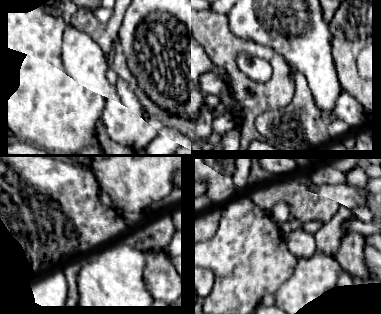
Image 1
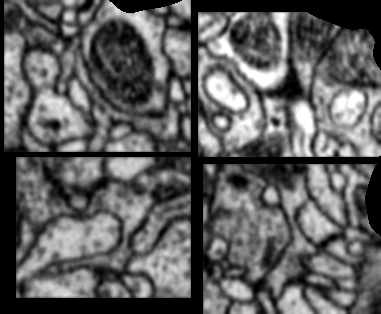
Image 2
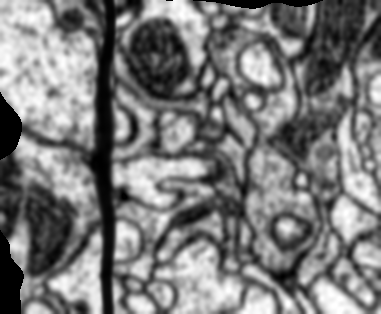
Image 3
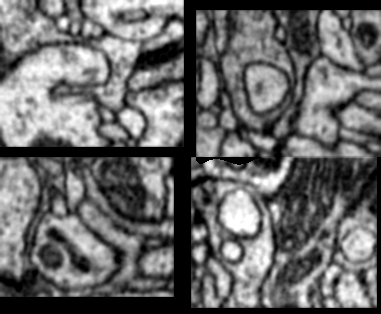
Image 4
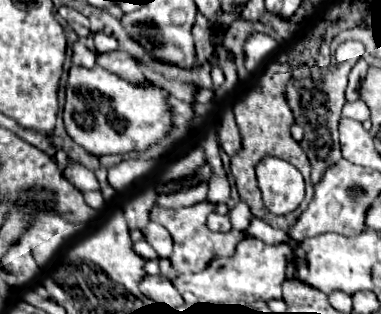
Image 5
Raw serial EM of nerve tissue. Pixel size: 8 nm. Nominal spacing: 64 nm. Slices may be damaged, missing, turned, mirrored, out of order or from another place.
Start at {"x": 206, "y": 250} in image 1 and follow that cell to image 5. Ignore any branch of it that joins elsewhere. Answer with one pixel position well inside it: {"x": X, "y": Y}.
{"x": 195, "y": 245}

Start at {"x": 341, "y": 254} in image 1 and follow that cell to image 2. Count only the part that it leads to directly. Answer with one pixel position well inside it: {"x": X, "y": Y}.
{"x": 293, "y": 305}

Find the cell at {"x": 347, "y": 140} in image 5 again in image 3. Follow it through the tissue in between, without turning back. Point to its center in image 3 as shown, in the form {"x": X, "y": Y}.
{"x": 355, "y": 181}

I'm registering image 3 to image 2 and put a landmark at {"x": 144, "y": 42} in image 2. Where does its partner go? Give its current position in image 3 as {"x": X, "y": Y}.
{"x": 185, "y": 39}

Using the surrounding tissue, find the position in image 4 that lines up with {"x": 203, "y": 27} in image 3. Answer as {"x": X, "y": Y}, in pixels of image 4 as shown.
{"x": 164, "y": 164}

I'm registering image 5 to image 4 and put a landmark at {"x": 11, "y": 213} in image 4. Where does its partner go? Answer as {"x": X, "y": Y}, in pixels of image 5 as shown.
{"x": 35, "y": 69}

